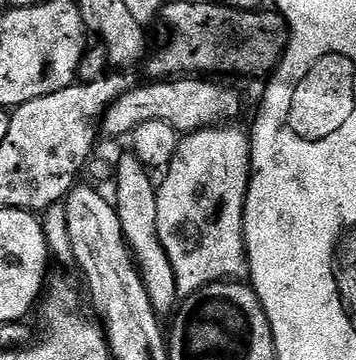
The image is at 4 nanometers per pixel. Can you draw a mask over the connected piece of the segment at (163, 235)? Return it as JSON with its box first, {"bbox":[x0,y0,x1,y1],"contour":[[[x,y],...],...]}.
{"bbox":[157,127,251,298],"contour":[[[239,127],[199,129],[186,134],[173,155],[167,178],[157,185],[157,235],[169,263],[173,263],[173,275],[177,275],[177,291],[180,298],[201,291],[201,287],[218,281],[237,281],[249,273],[247,248],[243,234],[243,208],[247,198],[247,184],[251,178],[251,138]]]}

